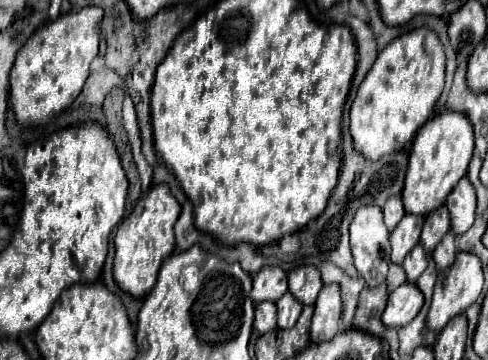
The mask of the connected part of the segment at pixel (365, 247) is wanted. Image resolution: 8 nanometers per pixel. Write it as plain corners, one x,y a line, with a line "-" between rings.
370,204
370,206
362,206
362,210
356,212
356,216
350,224
350,248
352,248
352,256
354,256
354,266
370,288
380,286
386,280
388,264
390,264
388,236
390,236
390,232
386,230
384,214
382,214
380,206

